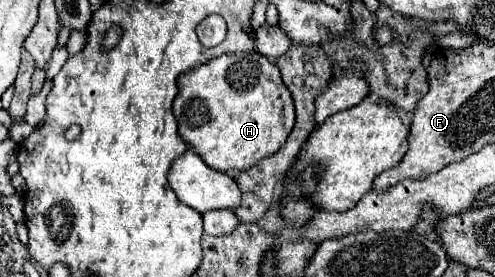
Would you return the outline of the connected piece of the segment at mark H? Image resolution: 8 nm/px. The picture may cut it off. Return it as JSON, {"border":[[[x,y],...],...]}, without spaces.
{"border":[[[258,51],[248,53],[224,53],[186,71],[178,77],[178,95],[174,99],[174,115],[178,121],[180,137],[200,153],[200,157],[220,171],[250,169],[266,155],[276,153],[294,125],[294,101],[288,87],[282,81],[276,63],[270,63]]]}

